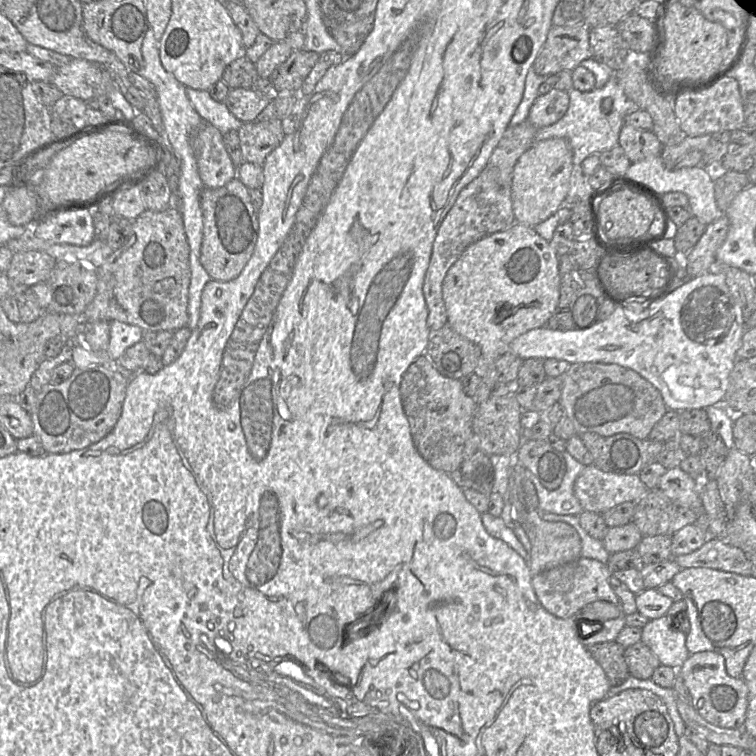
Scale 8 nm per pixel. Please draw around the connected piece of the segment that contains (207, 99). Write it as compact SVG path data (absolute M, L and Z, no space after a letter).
M186 87L186 94L198 114L208 123L214 125L224 135L229 131L238 131L242 122L226 107L211 98L208 91Z

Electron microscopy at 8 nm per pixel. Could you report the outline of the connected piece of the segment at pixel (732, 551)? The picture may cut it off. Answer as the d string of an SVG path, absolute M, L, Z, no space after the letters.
M708 537L702 547L694 552L672 557L680 568L709 568L739 575L751 576L752 564L739 548L719 538Z

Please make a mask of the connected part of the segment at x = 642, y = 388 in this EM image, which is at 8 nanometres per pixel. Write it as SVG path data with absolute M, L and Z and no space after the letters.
M574 363L560 377L562 390L559 403L564 408L564 415L573 423L576 435L627 433L638 439L649 439L653 427L668 411L656 387L637 372L618 364Z

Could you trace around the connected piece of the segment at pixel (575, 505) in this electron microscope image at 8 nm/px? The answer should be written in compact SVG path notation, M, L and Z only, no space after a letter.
M567 450L563 452L563 455L566 460L566 473L559 488L546 489L538 478L528 471L527 478L536 488L541 512L579 516L583 509L574 494L574 484L585 466L573 458Z

